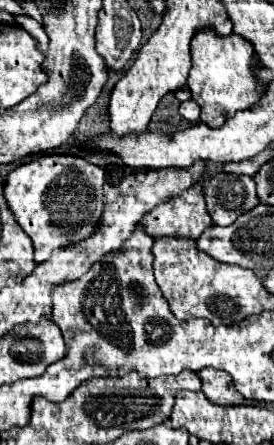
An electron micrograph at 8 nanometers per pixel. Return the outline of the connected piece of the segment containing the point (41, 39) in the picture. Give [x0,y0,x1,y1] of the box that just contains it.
[16,16,48,54]

